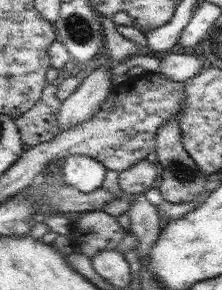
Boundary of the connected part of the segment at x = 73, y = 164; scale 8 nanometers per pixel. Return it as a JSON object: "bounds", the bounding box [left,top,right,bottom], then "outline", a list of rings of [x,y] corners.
{"bounds":[61,154,107,193],"outline":[[[69,154],[65,156],[65,164],[61,170],[65,183],[82,192],[91,193],[101,188],[107,168],[93,157]]]}

